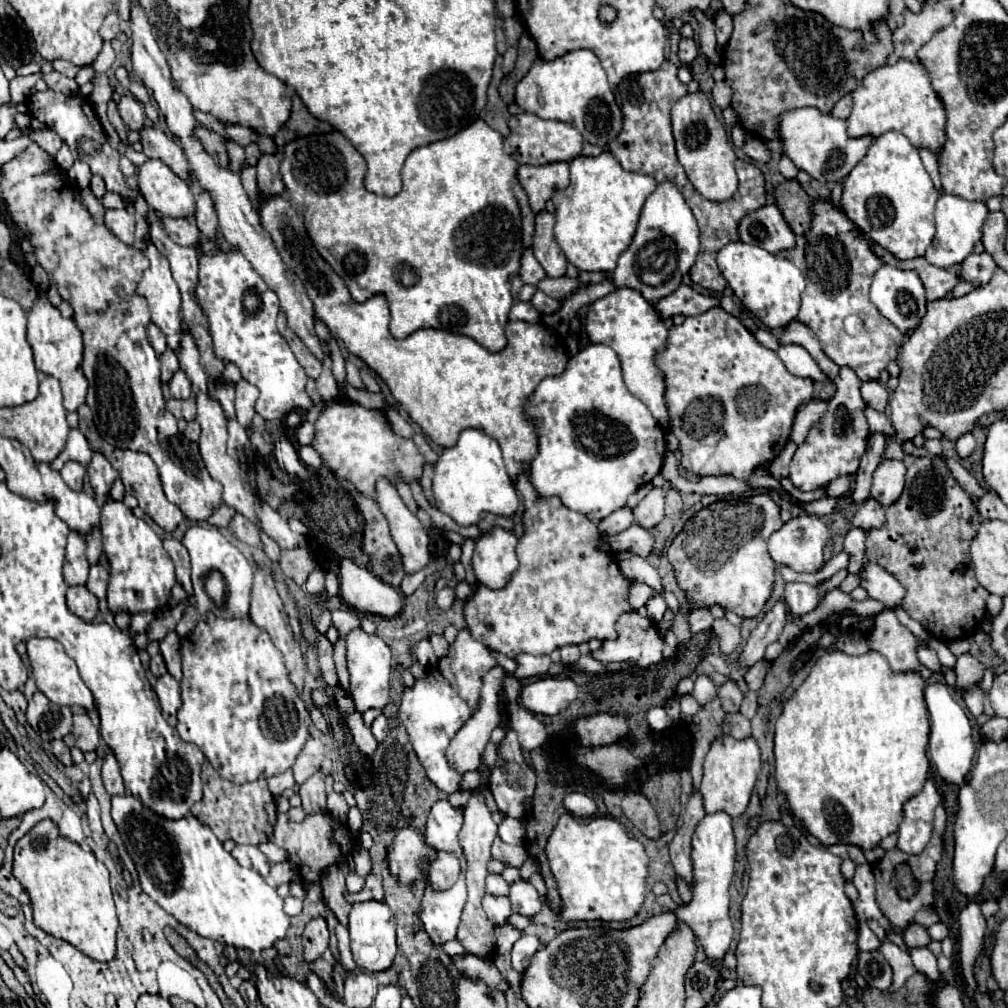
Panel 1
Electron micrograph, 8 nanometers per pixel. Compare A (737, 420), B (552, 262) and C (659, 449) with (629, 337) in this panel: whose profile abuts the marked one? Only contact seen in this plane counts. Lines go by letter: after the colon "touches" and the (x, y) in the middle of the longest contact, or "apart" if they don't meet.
A: touches (663, 379)
B: apart
C: touches (627, 386)

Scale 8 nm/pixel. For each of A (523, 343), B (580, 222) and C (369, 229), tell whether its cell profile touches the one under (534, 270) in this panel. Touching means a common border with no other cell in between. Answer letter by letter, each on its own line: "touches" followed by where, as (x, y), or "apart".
A: apart
B: apart
C: touches (519, 261)

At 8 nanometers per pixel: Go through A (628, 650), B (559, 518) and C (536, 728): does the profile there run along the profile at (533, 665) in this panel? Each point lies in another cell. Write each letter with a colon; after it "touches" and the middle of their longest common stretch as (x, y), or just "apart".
A: apart
B: touches (531, 653)
C: touches (514, 676)

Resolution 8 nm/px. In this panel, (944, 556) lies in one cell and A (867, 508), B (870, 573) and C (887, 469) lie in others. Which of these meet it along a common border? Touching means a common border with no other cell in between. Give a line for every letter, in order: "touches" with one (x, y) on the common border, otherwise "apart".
A: touches (883, 524)
B: touches (893, 577)
C: touches (903, 487)

